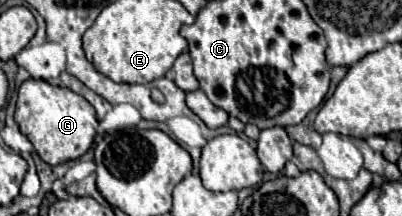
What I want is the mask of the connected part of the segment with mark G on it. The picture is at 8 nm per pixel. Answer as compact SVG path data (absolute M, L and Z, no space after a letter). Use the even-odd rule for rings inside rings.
M28 78L18 90L16 102L16 122L22 134L32 142L36 154L50 166L56 166L66 160L80 158L91 148L98 128L98 120L94 116L92 104L78 96L76 92L60 86L52 86L44 80Z

